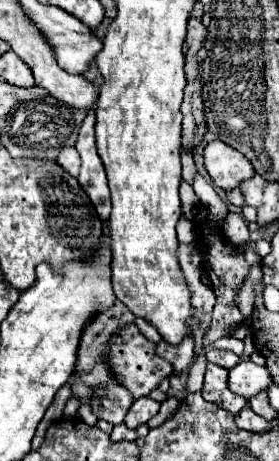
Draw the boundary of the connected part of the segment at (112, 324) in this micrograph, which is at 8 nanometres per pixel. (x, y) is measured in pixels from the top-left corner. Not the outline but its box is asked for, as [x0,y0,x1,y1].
[72,301,134,425]

